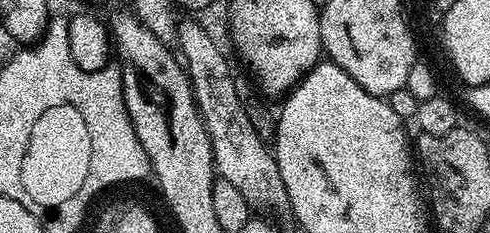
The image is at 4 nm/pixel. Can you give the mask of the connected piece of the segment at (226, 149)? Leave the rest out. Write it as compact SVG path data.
M186 16L186 19L182 18L177 23L176 46L178 44L181 61L185 65L186 75L190 78L190 86L194 89L194 103L198 105L214 149L214 169L217 177L236 184L236 188L240 188L240 196L244 196L244 200L248 200L252 208L285 207L288 199L278 161L274 158L271 147L262 143L262 138L258 135L245 104L242 103L242 94L238 91L238 82L230 71L230 62L226 59L225 52L194 18L197 17Z

